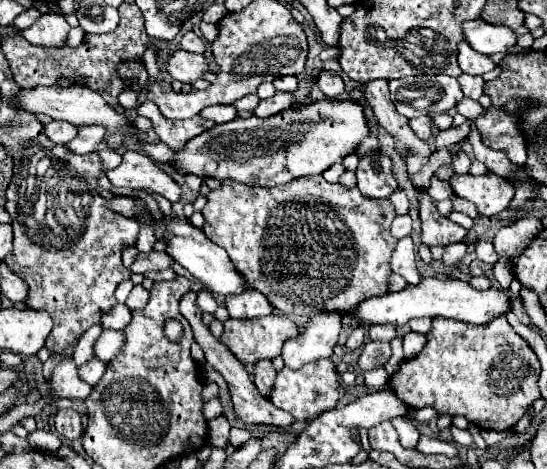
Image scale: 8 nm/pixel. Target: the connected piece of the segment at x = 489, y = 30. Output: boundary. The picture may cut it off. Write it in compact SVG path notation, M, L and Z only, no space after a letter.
M480 18L468 20L462 26L464 40L472 46L472 50L480 54L494 54L494 52L508 52L516 44L516 34L508 30L506 26L494 26L488 22L482 22Z

